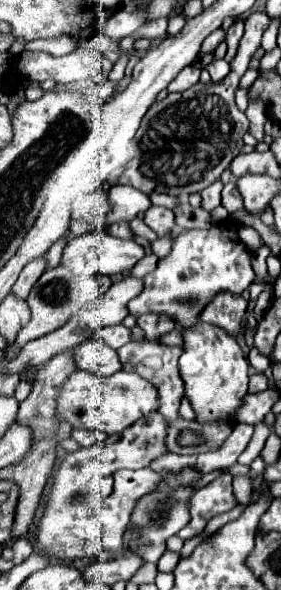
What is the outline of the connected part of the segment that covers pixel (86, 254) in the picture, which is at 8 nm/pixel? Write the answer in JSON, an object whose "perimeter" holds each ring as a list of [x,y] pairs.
{"perimeter":[[[92,231],[92,233],[84,233],[80,237],[74,237],[66,245],[64,255],[62,255],[62,265],[72,269],[78,275],[98,275],[98,273],[114,275],[114,273],[132,269],[142,257],[144,257],[144,249],[138,243],[112,237],[106,231]]]}

